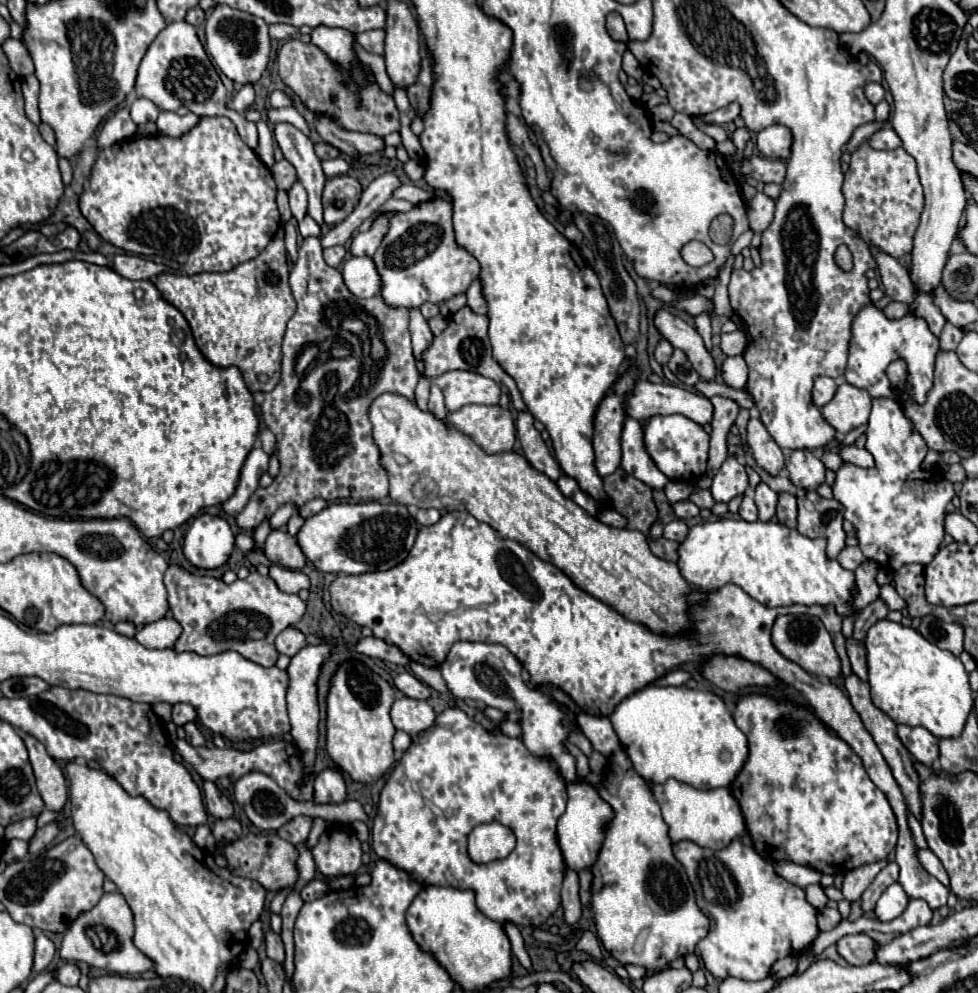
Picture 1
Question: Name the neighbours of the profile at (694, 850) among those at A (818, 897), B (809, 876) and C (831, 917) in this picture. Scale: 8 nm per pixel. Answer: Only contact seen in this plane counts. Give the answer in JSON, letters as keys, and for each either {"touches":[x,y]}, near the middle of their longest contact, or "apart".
{"A":{"touches":[809,902]},"B":{"touches":[786,879]},"C":{"touches":[817,922]}}

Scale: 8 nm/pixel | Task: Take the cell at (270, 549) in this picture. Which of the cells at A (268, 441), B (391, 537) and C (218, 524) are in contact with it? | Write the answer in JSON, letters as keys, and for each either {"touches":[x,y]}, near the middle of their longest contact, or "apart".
{"A":"apart","B":{"touches":[301,550]},"C":"apart"}

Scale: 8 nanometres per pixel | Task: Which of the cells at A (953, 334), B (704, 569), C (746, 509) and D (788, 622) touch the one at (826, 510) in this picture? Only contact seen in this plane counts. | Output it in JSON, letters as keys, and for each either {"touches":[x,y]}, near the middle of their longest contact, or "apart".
{"A":"apart","B":{"touches":[817,538]},"C":"apart","D":"apart"}

